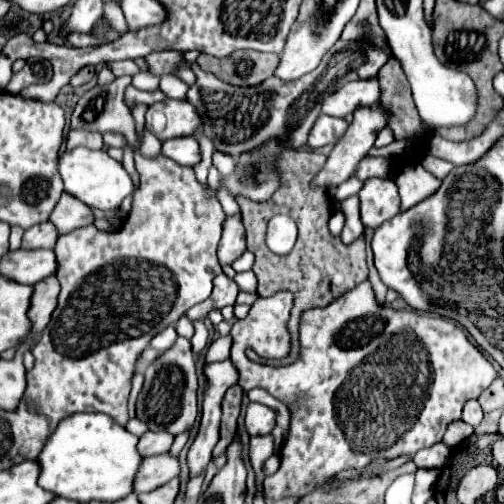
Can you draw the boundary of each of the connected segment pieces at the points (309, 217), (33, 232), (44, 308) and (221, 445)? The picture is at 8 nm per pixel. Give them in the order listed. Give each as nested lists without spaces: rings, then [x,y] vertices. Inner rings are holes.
[[[282,151],[274,163],[274,169],[280,173],[280,187],[274,191],[274,195],[264,201],[252,201],[248,197],[236,195],[236,203],[240,205],[242,221],[246,227],[246,247],[256,255],[254,261],[254,273],[258,277],[258,295],[274,295],[280,289],[294,293],[294,313],[288,321],[288,333],[290,333],[291,351],[281,360],[268,360],[262,358],[262,363],[270,363],[273,366],[284,366],[293,363],[300,351],[299,345],[299,321],[300,313],[310,307],[326,307],[336,297],[344,295],[346,291],[354,289],[362,281],[368,279],[368,267],[366,267],[366,251],[364,251],[364,237],[360,237],[352,245],[344,245],[340,237],[334,237],[328,229],[328,221],[332,215],[330,209],[330,197],[324,189],[314,187],[312,179],[318,175],[318,171],[324,167],[326,157],[316,151]],[[274,215],[290,215],[298,225],[298,239],[294,249],[288,255],[276,255],[266,247],[266,225]]]
[[[46,221],[42,225],[30,227],[24,233],[22,247],[24,249],[54,249],[56,241],[58,241],[58,233],[56,233],[54,223],[52,221]]]
[[[56,275],[40,281],[34,285],[34,295],[32,295],[32,307],[30,307],[30,319],[32,319],[32,335],[40,335],[42,329],[48,325],[52,311],[58,305],[58,293],[60,293],[60,283]]]
[[[238,384],[230,387],[222,399],[222,427],[220,427],[220,439],[212,452],[213,457],[224,455],[228,441],[232,441],[232,435],[236,431],[236,419],[240,413],[240,399],[242,399],[242,388]]]

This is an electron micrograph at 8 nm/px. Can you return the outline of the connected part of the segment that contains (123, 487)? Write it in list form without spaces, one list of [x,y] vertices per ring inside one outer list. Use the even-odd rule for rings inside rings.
[[[96,413],[68,415],[58,423],[36,457],[40,465],[38,485],[56,497],[78,503],[122,499],[132,493],[132,479],[142,459],[136,443],[136,435],[116,425],[116,421],[104,413],[100,417]]]

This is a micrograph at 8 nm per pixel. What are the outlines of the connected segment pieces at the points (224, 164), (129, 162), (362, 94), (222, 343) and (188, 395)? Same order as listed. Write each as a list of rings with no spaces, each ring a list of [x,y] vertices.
[[[214,151],[214,167],[222,177],[228,177],[234,171],[234,159],[230,155],[220,155],[218,151]]]
[[[126,147],[124,149],[124,161],[122,161],[122,165],[124,165],[124,169],[128,171],[128,175],[132,177],[132,181],[134,181],[134,187],[138,189],[138,171],[136,171],[136,167],[134,167],[134,155],[132,155],[132,149],[130,147]]]
[[[378,77],[372,79],[358,79],[346,83],[340,91],[332,93],[322,103],[322,111],[330,117],[346,117],[348,113],[354,113],[358,107],[366,107],[376,103],[380,99],[380,83]]]
[[[230,335],[216,339],[216,341],[214,341],[214,343],[208,347],[208,363],[228,359],[228,357],[230,357],[232,343],[233,340]]]
[[[178,337],[178,341],[146,369],[146,381],[136,401],[136,417],[150,425],[150,431],[168,431],[174,437],[184,431],[190,431],[198,415],[196,391],[198,377],[194,371],[192,347],[188,339]]]

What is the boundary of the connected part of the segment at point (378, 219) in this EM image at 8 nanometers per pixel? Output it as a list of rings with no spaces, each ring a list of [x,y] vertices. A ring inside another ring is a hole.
[[[368,179],[364,181],[360,197],[360,215],[364,227],[380,227],[384,221],[400,213],[400,197],[392,179]]]

